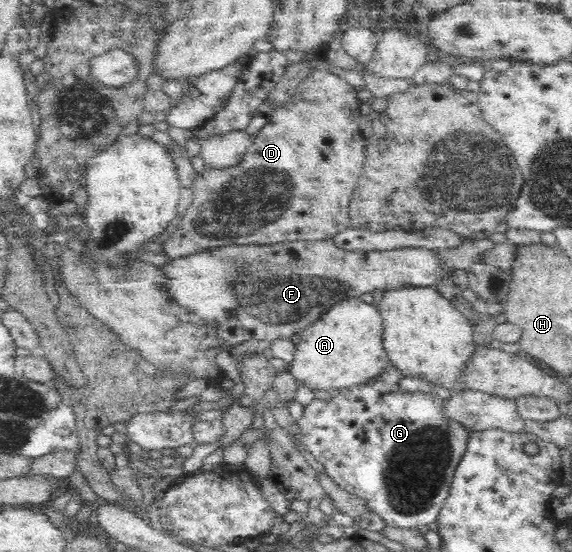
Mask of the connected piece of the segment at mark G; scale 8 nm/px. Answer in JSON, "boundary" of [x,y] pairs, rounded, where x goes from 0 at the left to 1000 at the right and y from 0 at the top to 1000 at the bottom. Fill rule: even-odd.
{"boundary":[[[680,661],[680,667],[668,676],[668,681],[659,683],[657,688],[645,696],[628,697],[624,703],[615,703],[607,710],[594,710],[575,728],[549,723],[544,732],[531,737],[530,754],[519,766],[531,790],[537,815],[549,824],[552,835],[563,839],[570,859],[594,882],[633,904],[640,904],[649,922],[670,938],[675,951],[703,958],[731,958],[731,955],[745,955],[745,951],[766,944],[769,924],[785,899],[797,846],[808,828],[808,821],[811,821],[811,813],[815,813],[818,783],[804,770],[795,770],[790,763],[781,763],[773,754],[773,721],[750,712],[703,710],[699,699],[696,699],[696,690],[703,685],[703,679],[689,670],[685,661]]]}

